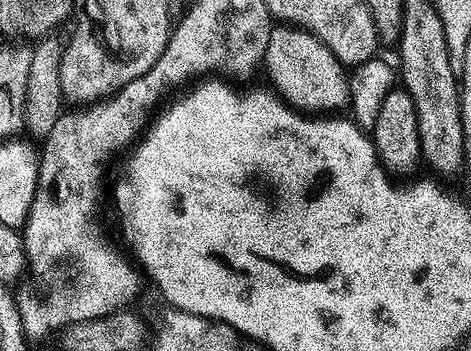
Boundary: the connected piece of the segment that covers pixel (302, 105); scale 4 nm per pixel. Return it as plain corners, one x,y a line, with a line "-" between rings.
291,24
273,25
270,32
270,44
266,44
264,61
262,63
263,73
268,73
272,81
271,89
279,97
283,98
289,106
300,112
336,112
339,106
347,107
348,100
348,79
344,63
339,62
330,52
330,48
319,38
309,34
307,30
301,30

